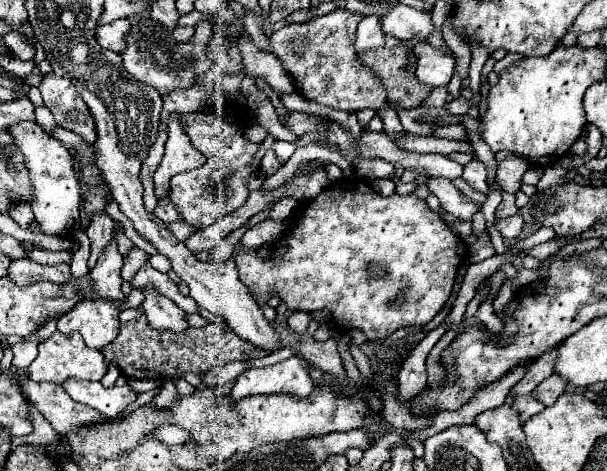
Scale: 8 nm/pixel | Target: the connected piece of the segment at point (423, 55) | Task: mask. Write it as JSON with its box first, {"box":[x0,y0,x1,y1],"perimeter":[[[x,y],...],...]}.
{"box":[413,41,455,87],"perimeter":[[[421,41],[413,47],[415,59],[417,59],[417,79],[425,85],[431,87],[439,87],[439,85],[447,85],[453,69],[455,69],[455,57],[451,53],[445,53],[433,45],[429,45],[427,41]]]}

